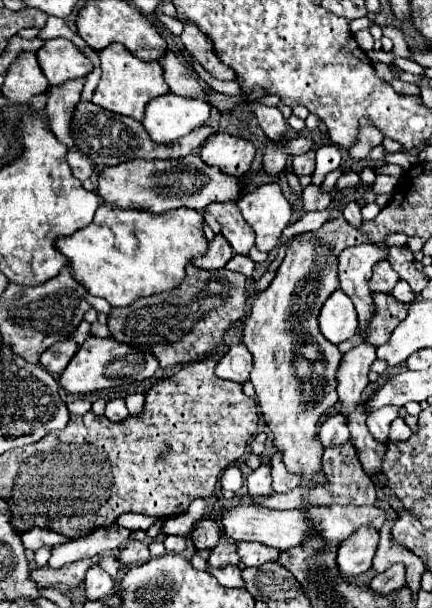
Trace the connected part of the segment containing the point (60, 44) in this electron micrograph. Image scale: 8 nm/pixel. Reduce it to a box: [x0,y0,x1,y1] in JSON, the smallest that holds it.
[37,38,93,86]

